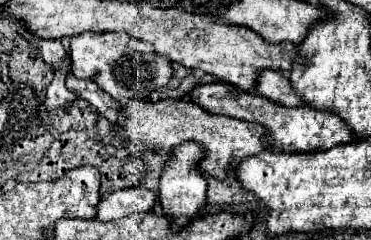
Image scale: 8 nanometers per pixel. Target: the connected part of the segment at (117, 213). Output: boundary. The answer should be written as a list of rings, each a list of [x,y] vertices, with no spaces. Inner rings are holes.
[[[142,186],[126,188],[102,198],[96,218],[102,222],[120,220],[138,212],[152,212],[154,204],[156,204],[156,194],[152,190]]]

